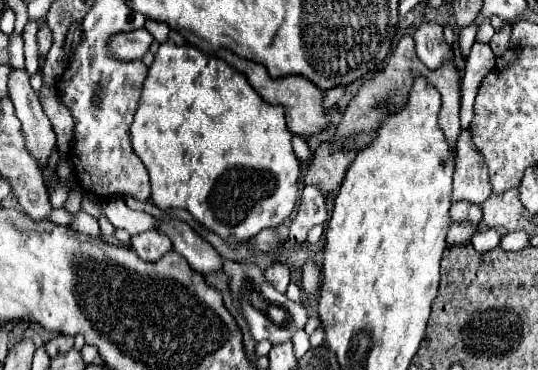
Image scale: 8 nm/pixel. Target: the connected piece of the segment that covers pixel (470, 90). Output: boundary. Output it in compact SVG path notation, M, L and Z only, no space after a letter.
M476 41L472 45L470 57L466 59L464 67L464 79L462 79L462 103L460 103L460 121L462 129L468 129L474 117L474 99L478 93L478 87L482 79L494 69L496 57L488 43Z

